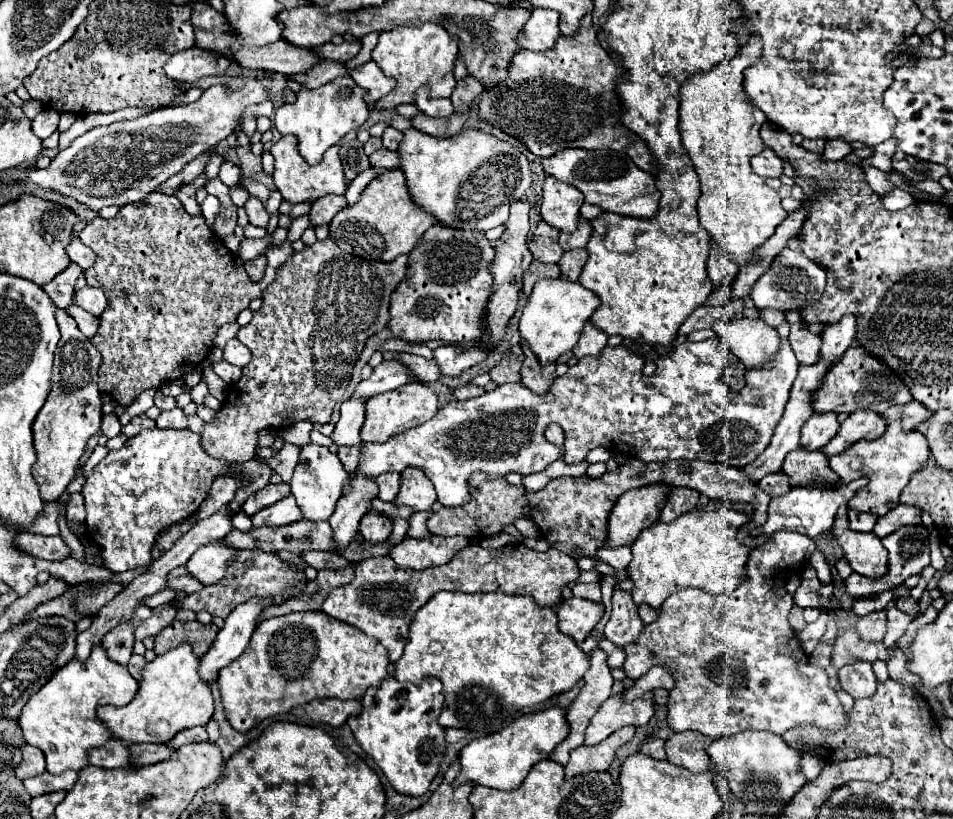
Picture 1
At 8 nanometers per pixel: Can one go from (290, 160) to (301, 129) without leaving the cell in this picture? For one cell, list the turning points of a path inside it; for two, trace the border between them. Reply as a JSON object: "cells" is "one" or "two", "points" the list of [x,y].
{"cells":"two","points":[[283,136],[295,136],[299,154],[310,165],[318,164],[324,158],[325,152],[331,146],[336,146],[339,143]]}

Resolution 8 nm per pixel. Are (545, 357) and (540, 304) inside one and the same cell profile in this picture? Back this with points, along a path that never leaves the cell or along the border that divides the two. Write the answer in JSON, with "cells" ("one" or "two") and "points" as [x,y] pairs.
{"cells":"one","points":[[543,338]]}

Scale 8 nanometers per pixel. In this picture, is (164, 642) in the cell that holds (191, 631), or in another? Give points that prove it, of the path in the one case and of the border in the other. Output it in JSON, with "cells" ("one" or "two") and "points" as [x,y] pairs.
{"cells":"one","points":[[178,637]]}

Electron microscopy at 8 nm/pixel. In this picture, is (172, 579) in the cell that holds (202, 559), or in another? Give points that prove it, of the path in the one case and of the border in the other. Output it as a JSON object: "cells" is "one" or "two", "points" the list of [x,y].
{"cells":"two","points":[[185,565],[188,575],[190,576],[190,579],[195,579],[196,583],[201,583],[204,587]]}

